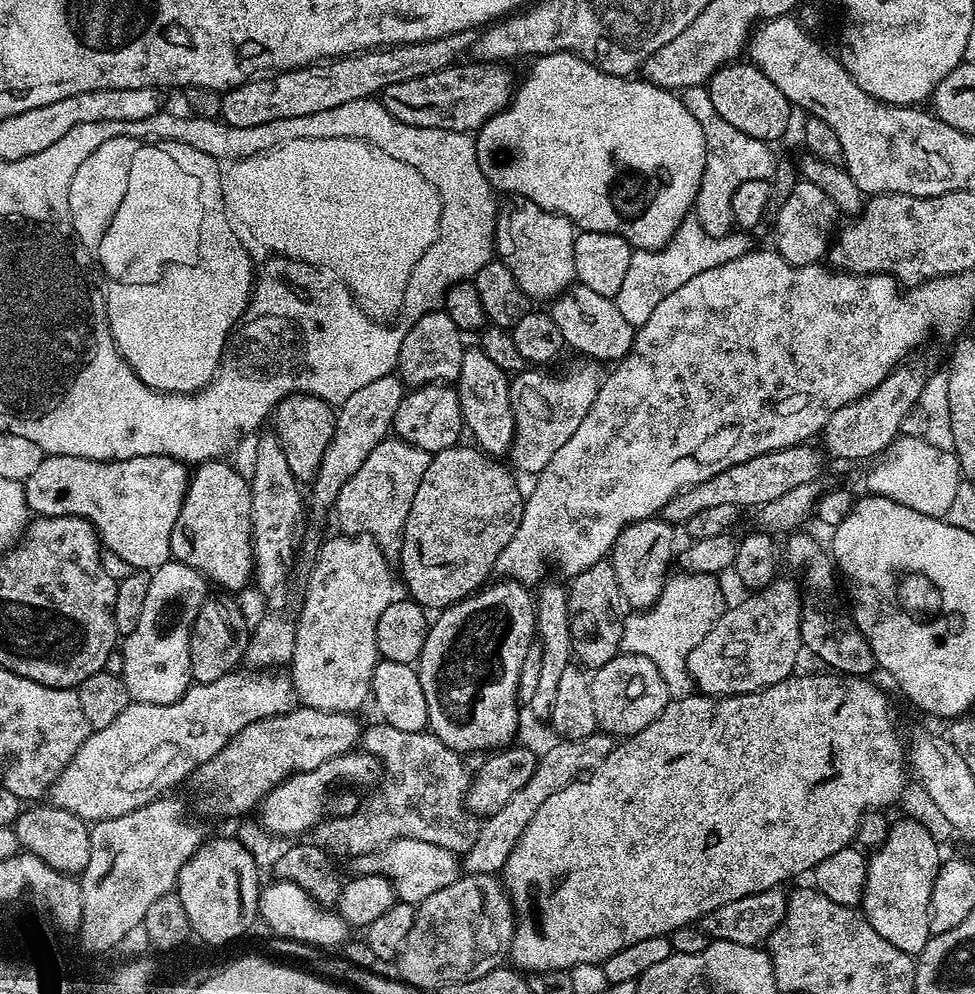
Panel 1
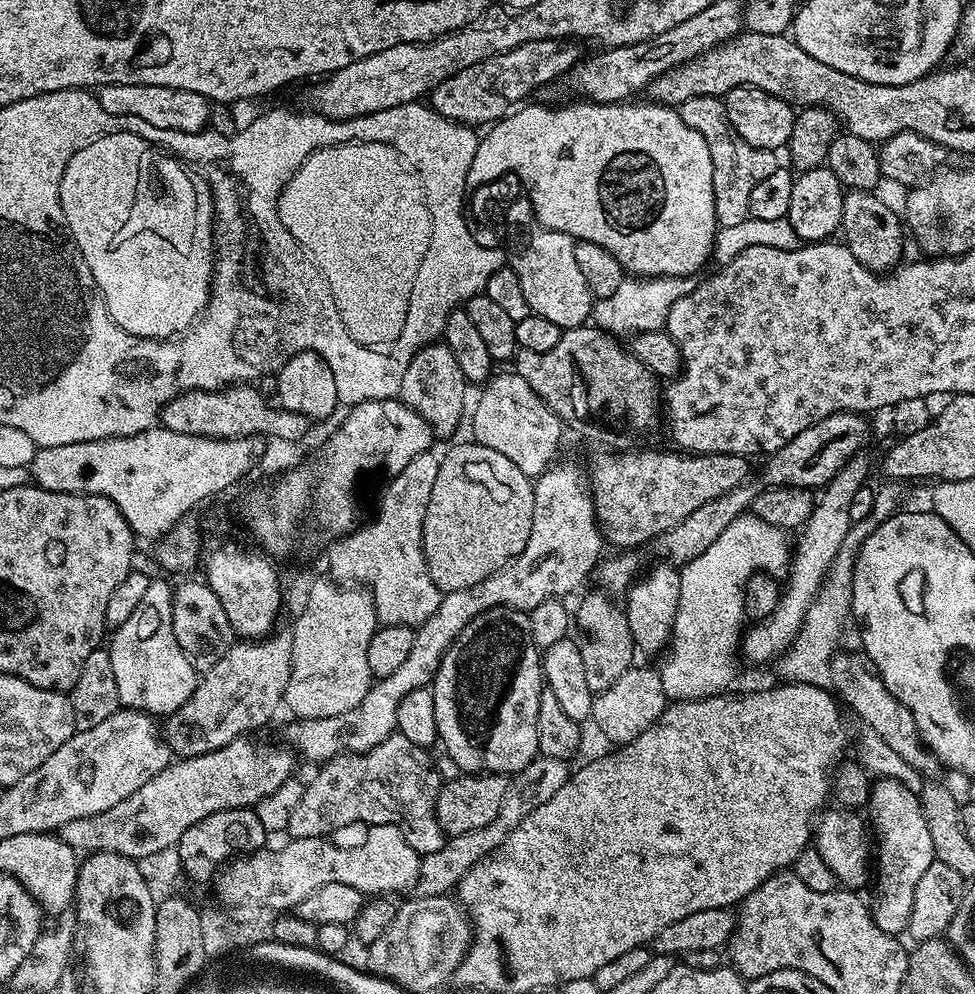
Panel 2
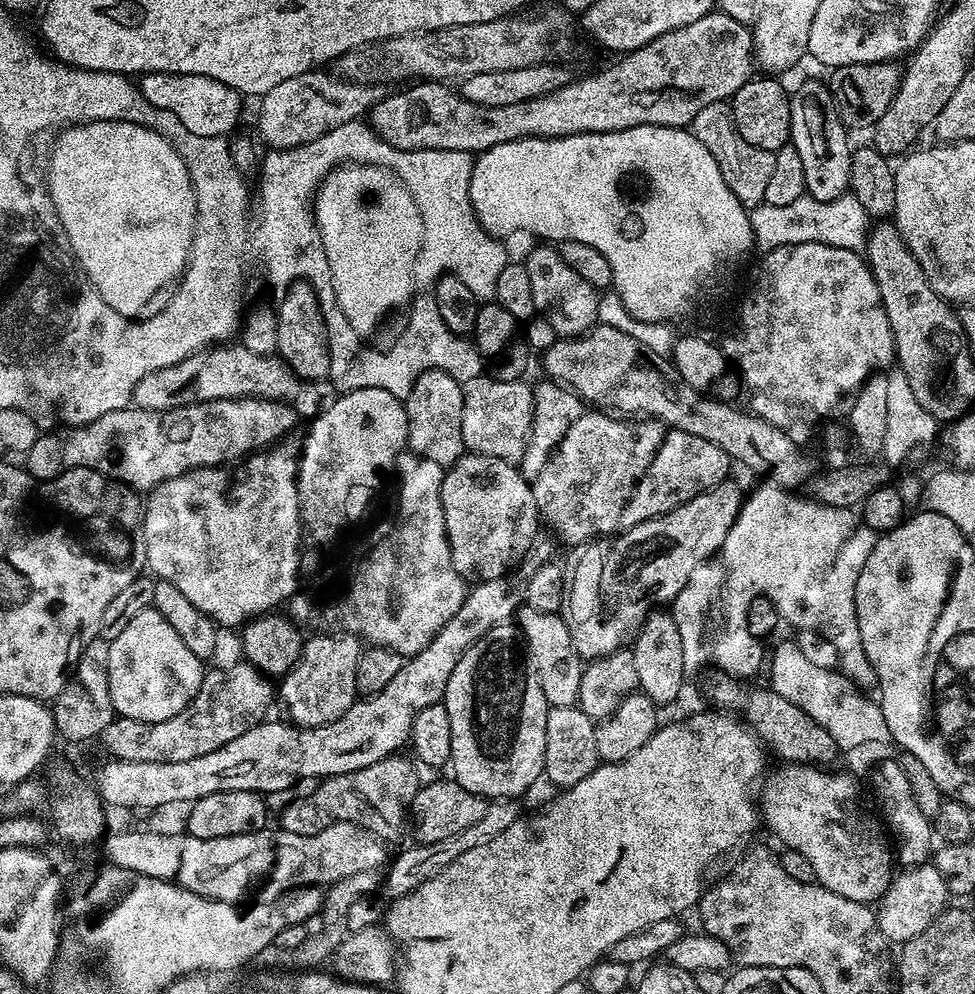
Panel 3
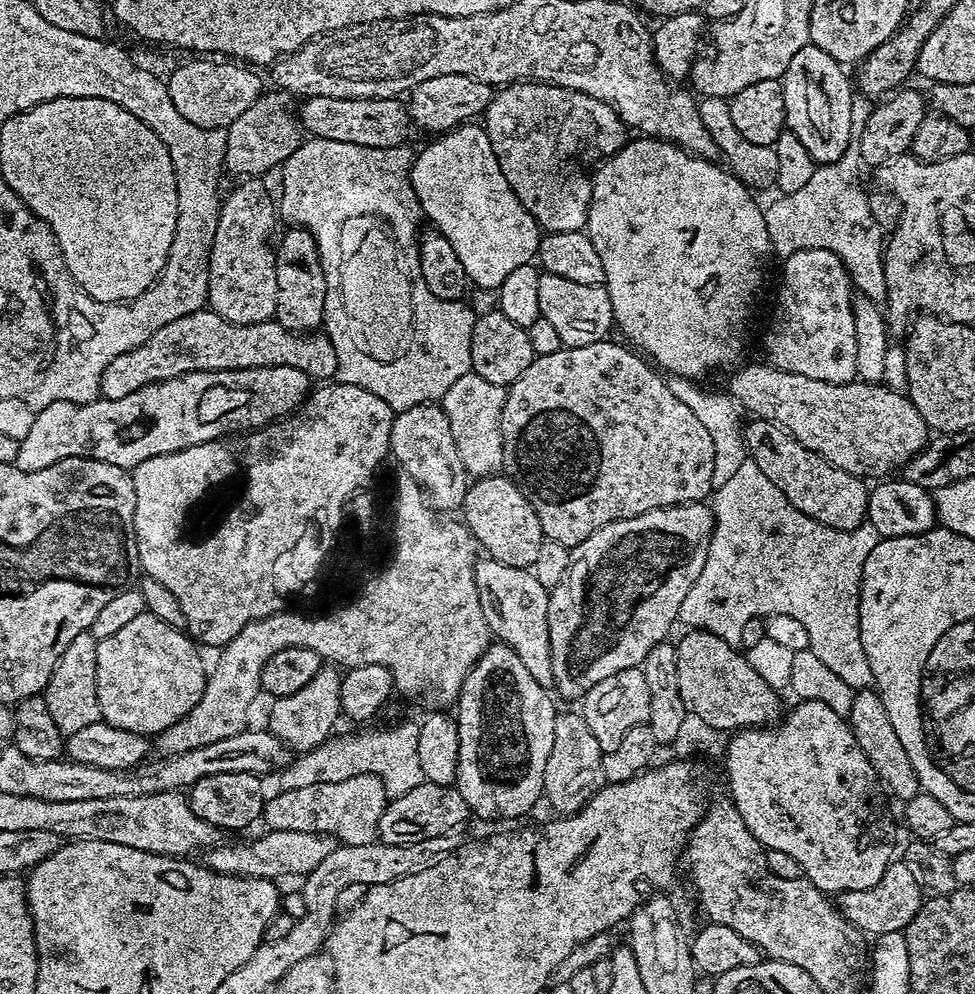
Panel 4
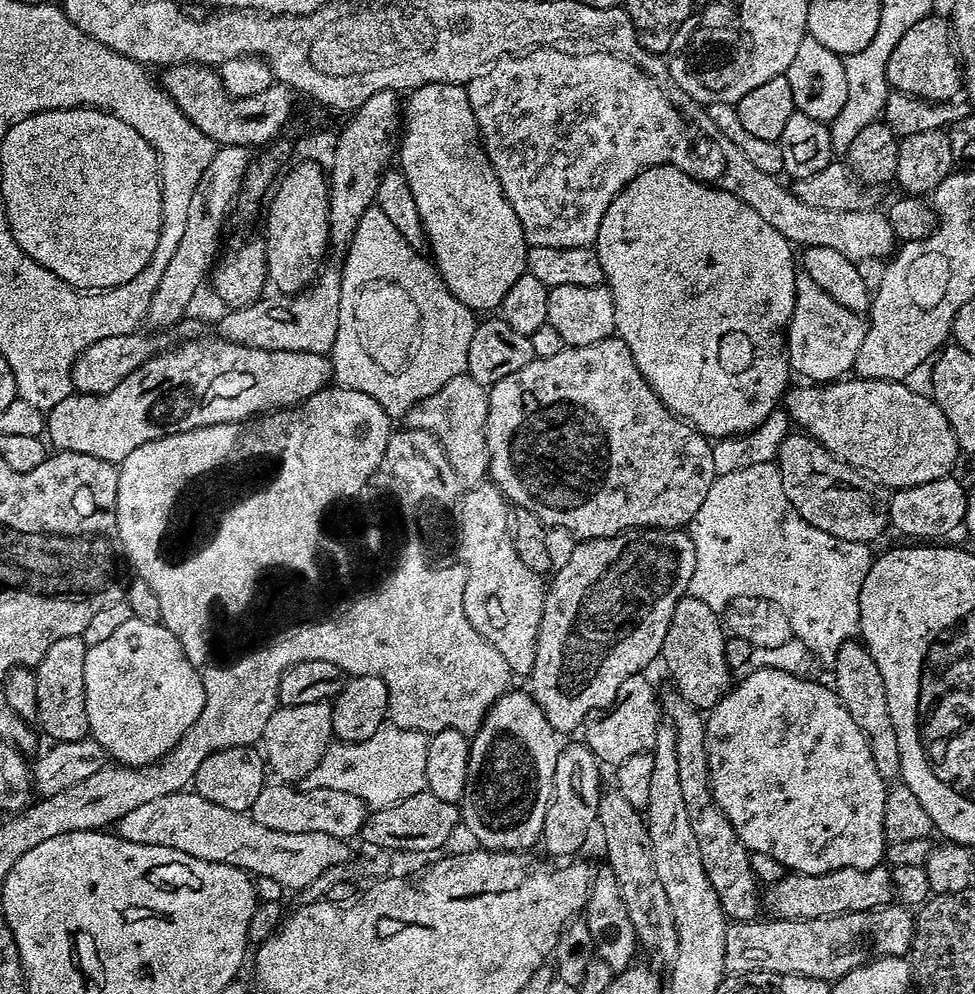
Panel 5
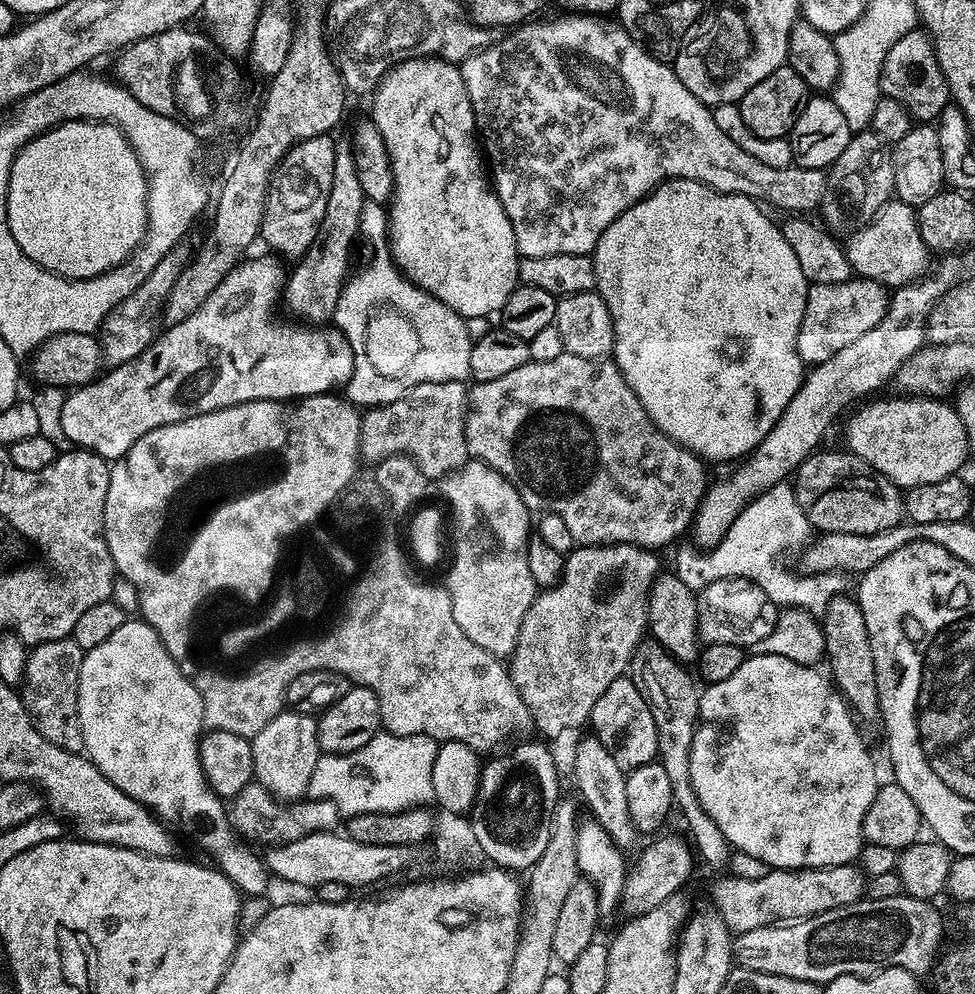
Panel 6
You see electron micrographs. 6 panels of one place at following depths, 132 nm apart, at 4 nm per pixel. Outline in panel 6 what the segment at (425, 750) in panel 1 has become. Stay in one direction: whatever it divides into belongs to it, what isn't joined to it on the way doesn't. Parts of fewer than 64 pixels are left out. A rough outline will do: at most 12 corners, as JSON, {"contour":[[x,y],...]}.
{"contour":[[253,782],[231,797],[233,828],[279,846],[333,831],[329,800],[281,802]]}

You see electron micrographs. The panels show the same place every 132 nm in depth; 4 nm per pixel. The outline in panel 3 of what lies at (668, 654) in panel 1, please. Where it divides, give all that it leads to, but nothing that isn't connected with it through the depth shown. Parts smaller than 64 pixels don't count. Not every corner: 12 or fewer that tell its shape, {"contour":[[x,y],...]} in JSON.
{"contour":[[763,482],[670,611],[685,673],[749,678],[764,596],[876,688],[854,590],[876,533]]}

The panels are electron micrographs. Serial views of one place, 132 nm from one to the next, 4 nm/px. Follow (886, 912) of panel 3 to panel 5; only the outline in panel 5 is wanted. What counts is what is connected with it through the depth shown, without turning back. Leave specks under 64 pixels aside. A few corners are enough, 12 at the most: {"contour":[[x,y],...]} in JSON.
{"contour":[[891,867],[785,874],[762,904],[809,920],[893,903]]}

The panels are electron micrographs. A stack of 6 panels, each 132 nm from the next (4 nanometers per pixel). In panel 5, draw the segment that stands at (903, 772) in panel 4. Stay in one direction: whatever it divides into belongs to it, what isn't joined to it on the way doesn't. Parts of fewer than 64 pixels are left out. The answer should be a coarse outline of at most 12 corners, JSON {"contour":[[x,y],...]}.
{"contour":[[859,639],[834,665],[850,710],[886,782],[900,774],[898,734],[882,674]]}

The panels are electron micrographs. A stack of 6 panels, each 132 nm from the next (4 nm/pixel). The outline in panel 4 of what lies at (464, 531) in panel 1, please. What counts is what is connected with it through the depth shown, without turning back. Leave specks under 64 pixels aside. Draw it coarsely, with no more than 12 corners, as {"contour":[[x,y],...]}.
{"contour":[[504,474],[469,483],[462,520],[489,557],[531,569],[534,506]]}

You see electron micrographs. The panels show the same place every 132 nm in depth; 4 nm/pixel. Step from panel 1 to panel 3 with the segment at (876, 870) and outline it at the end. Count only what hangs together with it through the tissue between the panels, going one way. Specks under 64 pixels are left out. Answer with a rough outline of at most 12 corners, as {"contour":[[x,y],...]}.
{"contour":[[880,761],[870,784],[904,868],[929,863],[934,824],[914,802],[900,762]]}

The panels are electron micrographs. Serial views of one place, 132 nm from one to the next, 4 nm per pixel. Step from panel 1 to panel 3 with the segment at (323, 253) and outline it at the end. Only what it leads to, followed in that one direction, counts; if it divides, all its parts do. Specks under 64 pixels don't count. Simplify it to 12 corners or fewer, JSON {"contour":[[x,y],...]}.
{"contour":[[341,164],[316,189],[336,305],[378,335],[424,237],[404,183]]}

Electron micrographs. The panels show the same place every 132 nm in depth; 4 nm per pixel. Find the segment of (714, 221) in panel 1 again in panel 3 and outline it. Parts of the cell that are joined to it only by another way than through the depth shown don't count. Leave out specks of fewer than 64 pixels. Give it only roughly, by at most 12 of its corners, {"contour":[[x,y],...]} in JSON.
{"contour":[[731,103],[694,114],[690,131],[714,154],[726,186],[749,210],[774,175],[770,150],[750,146]]}

